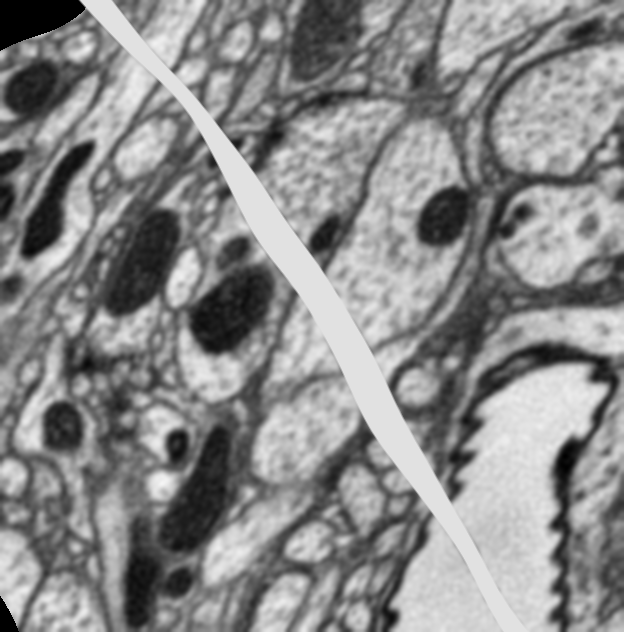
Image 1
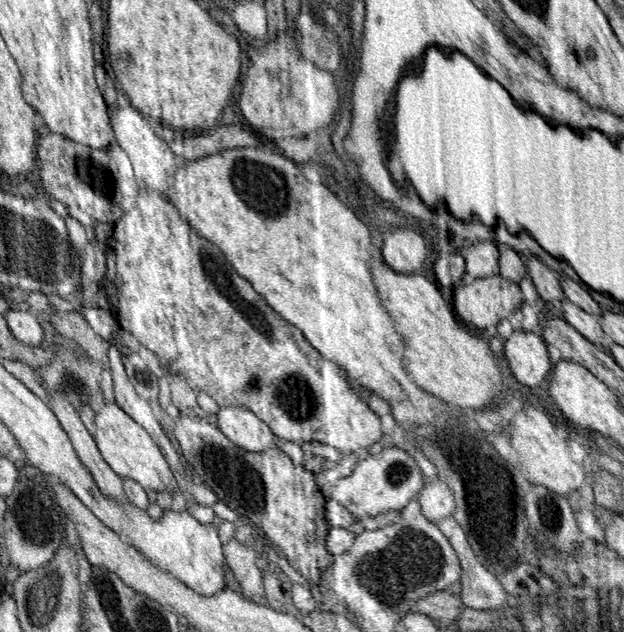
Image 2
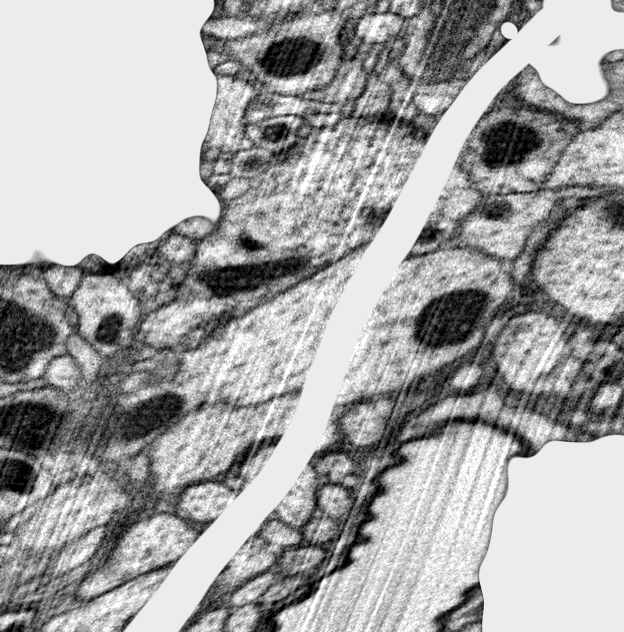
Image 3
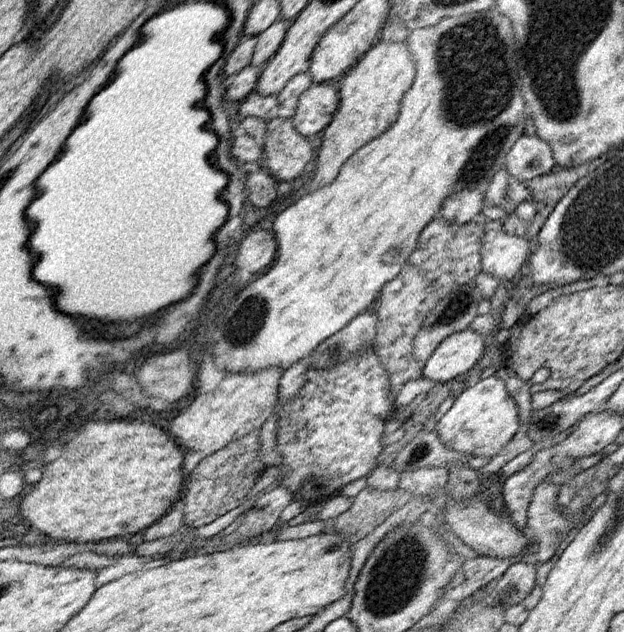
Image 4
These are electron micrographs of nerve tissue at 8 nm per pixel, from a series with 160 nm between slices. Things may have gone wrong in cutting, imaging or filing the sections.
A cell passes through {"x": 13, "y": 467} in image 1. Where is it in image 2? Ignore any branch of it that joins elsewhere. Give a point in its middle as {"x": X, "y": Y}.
{"x": 416, "y": 629}

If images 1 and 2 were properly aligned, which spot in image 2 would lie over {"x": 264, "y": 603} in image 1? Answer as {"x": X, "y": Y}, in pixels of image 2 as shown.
{"x": 579, "y": 416}

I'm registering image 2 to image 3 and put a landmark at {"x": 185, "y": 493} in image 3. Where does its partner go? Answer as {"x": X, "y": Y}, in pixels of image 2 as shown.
{"x": 522, "y": 375}

